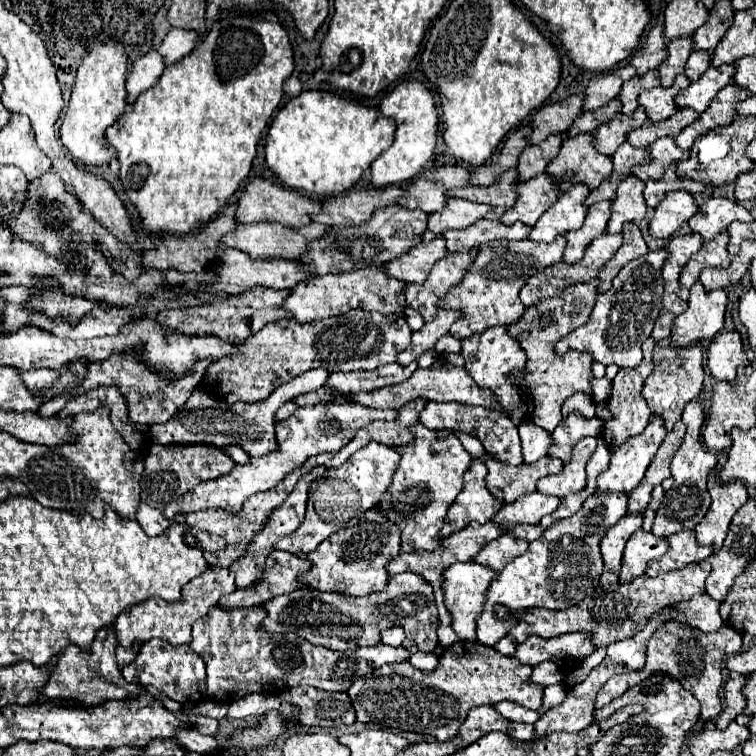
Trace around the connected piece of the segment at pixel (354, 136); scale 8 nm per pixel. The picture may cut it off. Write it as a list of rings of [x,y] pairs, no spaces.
[[[302,91],[272,119],[264,147],[266,163],[290,189],[330,197],[354,187],[372,161],[392,145],[394,133],[396,123],[378,109],[330,91]]]

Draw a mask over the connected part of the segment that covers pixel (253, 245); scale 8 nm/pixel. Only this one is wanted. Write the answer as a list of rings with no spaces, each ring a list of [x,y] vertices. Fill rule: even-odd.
[[[252,223],[252,225],[236,225],[232,233],[222,237],[222,243],[226,247],[240,249],[248,253],[250,257],[262,257],[262,259],[300,259],[306,253],[306,243],[318,239],[328,227],[320,223],[310,223],[298,229],[288,229],[280,223]]]

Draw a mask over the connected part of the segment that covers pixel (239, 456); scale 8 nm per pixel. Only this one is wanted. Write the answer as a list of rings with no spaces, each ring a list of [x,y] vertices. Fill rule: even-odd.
[[[229,445],[223,447],[227,455],[232,457],[236,463],[241,465],[248,463],[250,456],[238,445]]]

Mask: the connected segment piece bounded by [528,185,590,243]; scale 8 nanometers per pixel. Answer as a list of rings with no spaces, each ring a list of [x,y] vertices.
[[[574,185],[568,193],[560,195],[558,201],[536,221],[528,239],[538,243],[550,243],[558,235],[566,233],[568,229],[580,229],[584,223],[584,199],[588,197],[590,189],[586,185]]]

